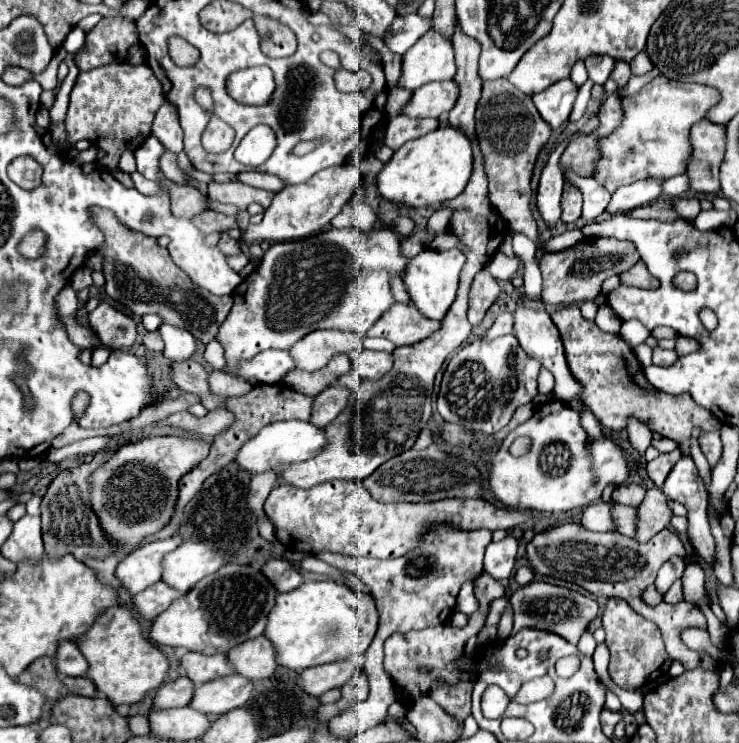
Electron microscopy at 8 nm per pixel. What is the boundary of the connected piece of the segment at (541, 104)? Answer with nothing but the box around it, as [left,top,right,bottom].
[532,78,578,128]

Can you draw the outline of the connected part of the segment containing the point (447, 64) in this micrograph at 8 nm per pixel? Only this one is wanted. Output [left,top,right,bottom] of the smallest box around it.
[400,30,456,90]

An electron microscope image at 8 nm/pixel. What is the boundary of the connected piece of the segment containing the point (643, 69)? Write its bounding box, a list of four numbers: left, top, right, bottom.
[630,52,654,74]

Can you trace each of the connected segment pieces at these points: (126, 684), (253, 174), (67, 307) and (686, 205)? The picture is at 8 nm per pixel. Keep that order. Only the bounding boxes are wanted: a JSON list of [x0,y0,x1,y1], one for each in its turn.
[[76,606,170,704],[238,170,286,192],[56,286,78,316],[672,198,700,218]]

